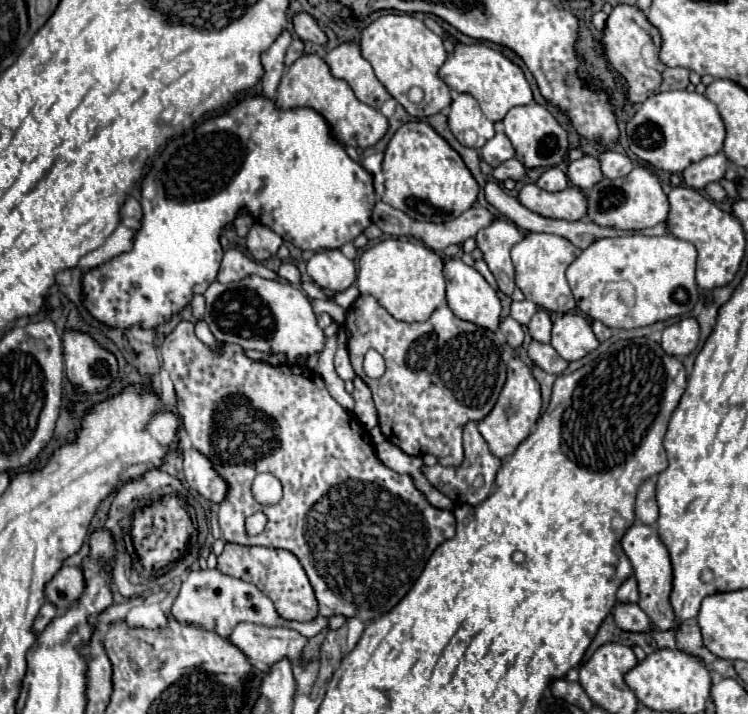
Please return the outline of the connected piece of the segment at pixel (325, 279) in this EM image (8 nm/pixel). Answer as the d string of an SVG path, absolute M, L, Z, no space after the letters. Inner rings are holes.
M326 249L314 253L308 261L306 271L314 283L334 293L346 291L356 281L354 261L344 257L338 249L330 249L330 251Z

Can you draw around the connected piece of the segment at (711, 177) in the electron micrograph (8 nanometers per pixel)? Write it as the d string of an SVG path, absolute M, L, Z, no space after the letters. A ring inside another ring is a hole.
M716 153L716 155L710 155L710 157L704 157L702 161L698 163L692 163L690 167L686 167L682 171L682 177L684 177L684 183L692 189L704 189L708 183L714 183L714 181L720 181L726 173L726 167L728 167L728 159L724 153Z

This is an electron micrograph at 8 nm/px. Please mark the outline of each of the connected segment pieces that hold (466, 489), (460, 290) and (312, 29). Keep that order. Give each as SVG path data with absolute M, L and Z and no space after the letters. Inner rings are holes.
M470 421L464 425L464 453L466 453L466 457L460 467L432 465L432 467L424 467L422 471L424 471L426 479L432 483L432 487L436 487L440 493L444 493L454 505L478 505L492 493L494 479L496 479L498 469L502 467L502 461L498 457L494 457L492 451L488 449L488 443L480 435L476 421Z
M462 259L446 261L444 277L446 277L446 301L448 301L448 307L454 311L454 315L474 325L496 331L500 325L500 313L502 313L502 303L496 289L492 289L488 281L474 267L466 265Z
M300 11L300 13L296 13L296 15L292 17L292 27L294 27L296 35L298 35L302 41L312 41L312 43L316 43L316 45L326 43L326 35L322 33L322 29L320 29L320 27L316 25L316 21L314 21L308 13L304 13L304 11Z

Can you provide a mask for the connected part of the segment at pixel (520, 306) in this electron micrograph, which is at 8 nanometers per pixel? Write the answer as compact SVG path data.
M514 301L510 315L512 315L522 327L526 327L536 311L538 311L538 307L536 307L532 301Z

